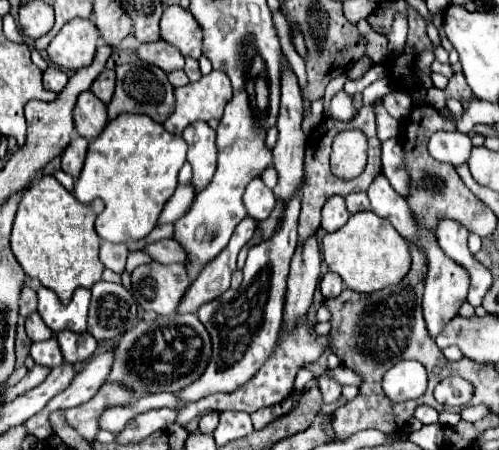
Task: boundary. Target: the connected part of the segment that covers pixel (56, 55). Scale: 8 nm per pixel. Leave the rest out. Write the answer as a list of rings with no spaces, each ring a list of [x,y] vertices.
[[[71,19],[47,47],[49,59],[63,69],[87,67],[97,51],[99,31],[89,19]]]

